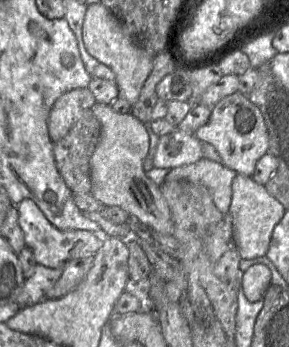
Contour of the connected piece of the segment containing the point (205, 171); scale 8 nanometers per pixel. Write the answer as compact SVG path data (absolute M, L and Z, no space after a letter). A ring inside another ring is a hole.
M201 158L199 161L169 170L165 181L187 181L205 186L218 210L227 215L231 204L232 181L236 172L222 163Z

